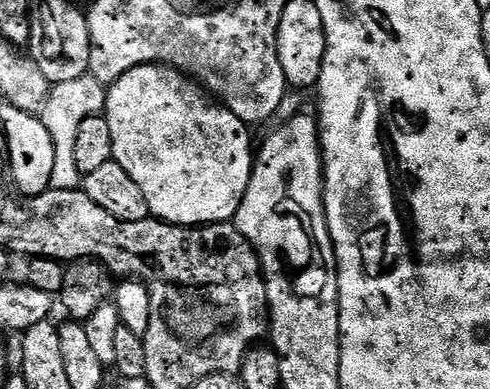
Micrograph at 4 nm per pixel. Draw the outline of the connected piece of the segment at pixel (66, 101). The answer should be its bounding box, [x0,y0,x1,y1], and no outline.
[40,74,107,190]

